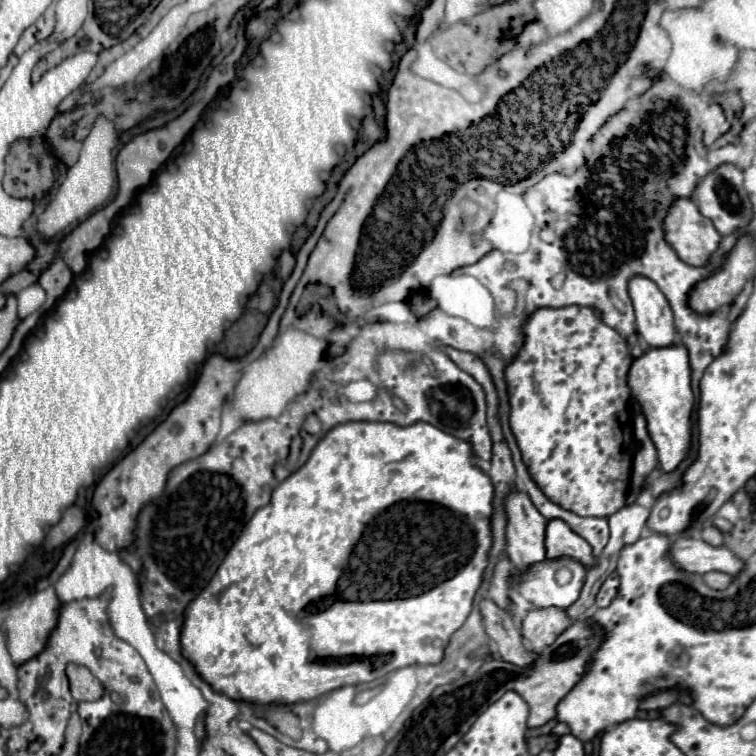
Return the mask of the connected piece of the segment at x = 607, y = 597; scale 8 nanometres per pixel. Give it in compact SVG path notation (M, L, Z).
M613 572L605 582L603 582L603 586L601 586L601 590L599 590L599 594L597 594L597 606L599 608L607 608L611 602L613 602L613 598L617 596L617 592L619 592L619 576L617 576L617 572Z

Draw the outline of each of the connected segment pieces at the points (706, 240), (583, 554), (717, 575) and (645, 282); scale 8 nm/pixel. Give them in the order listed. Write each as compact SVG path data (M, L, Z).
M677 200L671 206L665 224L667 242L683 262L697 268L709 264L711 254L715 254L721 244L721 236L693 200Z
M551 520L547 524L545 548L549 560L557 560L559 556L571 556L573 560L579 560L579 564L583 564L587 570L591 568L591 564L595 564L591 546L581 536L571 532L571 528L561 520Z
M707 572L703 576L703 580L705 580L707 586L711 586L715 590L723 590L723 588L727 588L731 584L733 578L729 574L723 574L723 572Z
M633 278L629 282L629 296L635 306L637 334L647 342L649 348L667 348L677 342L673 310L649 278Z

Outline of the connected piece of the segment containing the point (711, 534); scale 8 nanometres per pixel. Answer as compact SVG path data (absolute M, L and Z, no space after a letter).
M707 526L707 528L703 528L701 538L703 538L707 544L711 544L711 546L721 546L721 544L723 544L723 534L721 534L715 526Z

